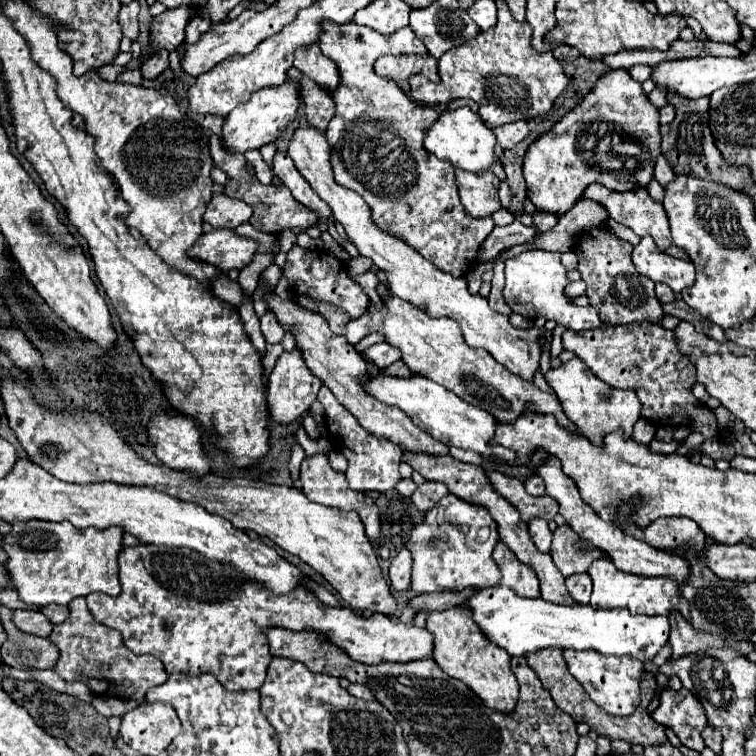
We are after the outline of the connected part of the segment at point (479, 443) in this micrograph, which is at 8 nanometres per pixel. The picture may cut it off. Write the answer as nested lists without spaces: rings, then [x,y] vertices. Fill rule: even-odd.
[[[377,375],[375,379],[369,377],[369,381],[363,387],[367,393],[377,397],[379,401],[387,405],[397,405],[401,411],[405,411],[413,419],[417,427],[421,427],[423,431],[427,431],[429,435],[433,435],[437,441],[445,445],[477,451],[485,457],[499,457],[507,463],[513,463],[517,459],[517,453],[513,453],[513,449],[491,443],[491,439],[495,437],[497,419],[491,417],[491,413],[485,413],[485,409],[477,409],[475,405],[461,401],[455,393],[449,393],[449,389],[445,389],[443,385],[437,385],[421,375],[413,375],[409,379]]]

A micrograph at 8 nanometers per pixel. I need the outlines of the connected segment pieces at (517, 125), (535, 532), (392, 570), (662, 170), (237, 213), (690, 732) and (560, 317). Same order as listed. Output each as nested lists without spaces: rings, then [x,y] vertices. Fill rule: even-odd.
[[[515,121],[515,123],[493,129],[493,133],[497,135],[501,149],[513,149],[519,141],[523,141],[531,133],[531,129],[529,129],[527,121]]]
[[[541,519],[529,521],[529,533],[531,533],[531,539],[533,539],[535,547],[537,547],[541,553],[549,553],[549,551],[551,551],[553,533],[551,533],[551,529],[547,527],[547,521],[541,521]]]
[[[403,547],[391,561],[391,567],[389,567],[389,581],[391,581],[391,587],[401,591],[401,589],[407,589],[409,587],[409,581],[411,581],[411,567],[413,567],[413,559],[411,559],[411,553],[407,547]]]
[[[661,155],[659,159],[657,159],[657,165],[655,165],[655,179],[661,183],[661,187],[665,187],[665,185],[669,185],[669,181],[675,181],[675,173],[673,173],[673,169],[669,167],[669,163],[665,161],[665,157]]]
[[[213,195],[203,219],[207,223],[211,223],[215,229],[219,229],[219,227],[235,229],[239,223],[247,223],[251,215],[253,215],[253,209],[249,209],[249,205],[245,205],[245,201],[241,203],[237,199],[225,197],[225,195]]]
[[[663,689],[659,695],[659,707],[651,715],[653,721],[671,727],[683,745],[695,749],[697,753],[703,751],[705,745],[701,731],[707,727],[707,717],[703,705],[691,691],[679,689],[671,697],[671,689]]]
[[[531,249],[517,257],[507,259],[505,261],[505,287],[503,287],[505,303],[511,307],[513,313],[527,317],[527,311],[535,311],[535,317],[553,319],[557,325],[567,327],[567,329],[597,329],[605,325],[601,317],[597,317],[597,311],[593,307],[577,307],[573,305],[573,299],[565,295],[569,277],[559,257],[561,253]]]

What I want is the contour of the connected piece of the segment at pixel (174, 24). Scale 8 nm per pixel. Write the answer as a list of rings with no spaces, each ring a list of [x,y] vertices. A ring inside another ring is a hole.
[[[189,7],[167,9],[165,13],[157,15],[151,23],[151,49],[149,49],[149,53],[153,53],[155,49],[167,49],[167,51],[177,49],[185,41],[185,25],[191,15],[193,15],[193,9],[189,9]]]

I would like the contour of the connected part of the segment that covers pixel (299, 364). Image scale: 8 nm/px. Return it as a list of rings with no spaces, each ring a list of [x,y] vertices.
[[[297,347],[289,353],[287,351],[281,353],[281,357],[275,363],[275,369],[269,375],[269,385],[267,385],[267,403],[269,403],[271,417],[279,423],[293,423],[317,399],[319,387],[321,387],[321,379],[309,371],[309,367],[305,365],[305,359],[301,357],[301,351]]]

